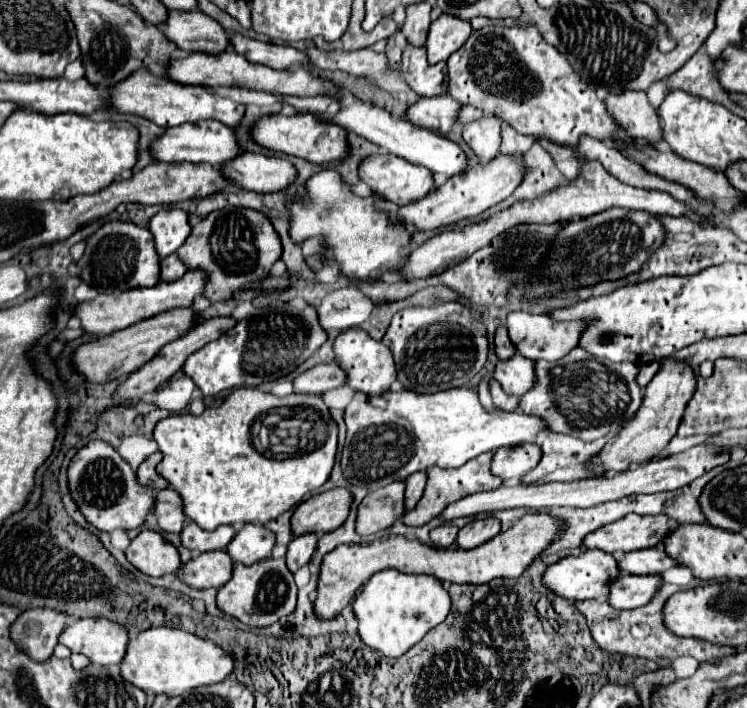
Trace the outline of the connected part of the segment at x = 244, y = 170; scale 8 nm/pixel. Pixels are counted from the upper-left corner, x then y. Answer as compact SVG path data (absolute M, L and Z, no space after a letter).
M241 153L241 157L223 165L223 173L237 187L257 193L279 193L289 189L297 179L297 169L279 157Z

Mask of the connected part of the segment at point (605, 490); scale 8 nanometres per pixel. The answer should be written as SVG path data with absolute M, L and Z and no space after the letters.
M693 447L677 455L667 455L659 461L649 461L645 465L633 465L627 471L621 473L607 473L603 477L591 477L591 479L579 479L579 481L569 481L569 483L535 483L525 484L521 479L509 479L503 481L501 487L495 491L487 493L475 493L471 497L463 497L463 501L455 501L455 505L449 505L441 513L445 521L457 519L457 517L471 517L471 515L491 515L501 509L543 509L543 507L581 507L589 509L607 501L617 501L627 495L635 493L659 493L659 491L671 491L679 489L693 479L701 477L709 469L723 465L729 461L727 453L719 453L715 447Z

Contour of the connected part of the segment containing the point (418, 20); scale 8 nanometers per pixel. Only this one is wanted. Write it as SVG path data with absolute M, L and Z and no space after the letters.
M419 3L419 5L409 5L407 7L407 17L401 25L401 35L405 37L405 41L409 45L415 45L415 47L425 45L429 23L431 23L429 13L431 13L429 3Z

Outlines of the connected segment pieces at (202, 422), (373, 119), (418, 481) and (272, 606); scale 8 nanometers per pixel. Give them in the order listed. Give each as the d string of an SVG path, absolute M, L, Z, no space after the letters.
M241 387L225 397L219 407L207 407L197 417L191 413L179 413L161 419L155 425L153 437L163 453L157 473L181 495L185 517L207 531L231 523L265 525L293 505L299 505L305 493L319 489L327 481L337 451L335 421L327 425L327 437L321 447L307 455L278 461L259 457L259 453L251 449L251 421L255 421L259 413L279 405L305 405L303 397L307 395L279 399L259 389Z
M281 97L285 101L285 105L293 107L297 113L315 113L317 117L325 119L325 121L333 121L337 125L341 125L343 129L347 131L353 131L365 139L369 139L371 143L387 149L389 153L397 155L397 157L403 157L405 161L409 163L415 163L415 165L423 165L427 169L431 169L433 173L439 173L443 177L455 177L463 171L467 171L469 167L469 159L465 155L465 151L451 139L435 133L435 131L429 131L429 129L423 129L423 127L415 127L399 117L393 117L391 113L379 109L379 107L371 107L369 103L363 103L359 99L351 101L349 105L345 105L345 101L341 99L339 105L339 113L337 115L329 115L327 113L327 107L333 103L333 99L329 97L305 97L305 99L299 99L299 97Z
M413 473L411 477L407 477L405 481L405 513L415 509L415 505L419 503L423 489L425 489L425 473Z
M263 559L255 565L233 565L233 577L217 591L217 607L249 627L269 627L291 615L297 603L297 585L285 559Z

